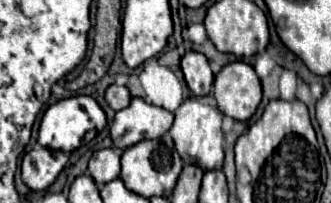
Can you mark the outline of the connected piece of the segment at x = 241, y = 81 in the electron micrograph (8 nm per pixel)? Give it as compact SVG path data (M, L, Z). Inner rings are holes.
M244 61L228 63L216 75L214 99L224 115L236 121L248 121L262 101L262 87L256 71Z

